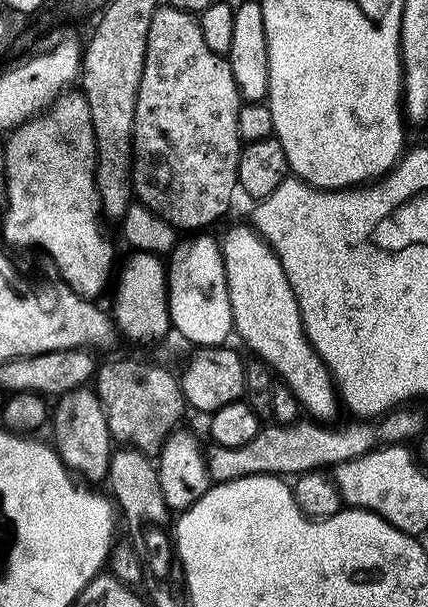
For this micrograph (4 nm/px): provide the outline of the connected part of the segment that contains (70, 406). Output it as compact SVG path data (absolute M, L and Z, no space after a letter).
M94 388L74 389L58 398L49 417L50 429L55 436L53 448L63 460L64 467L84 482L106 482L113 452L113 438L109 431L109 423L105 419L105 411L101 407L101 399L96 395Z

